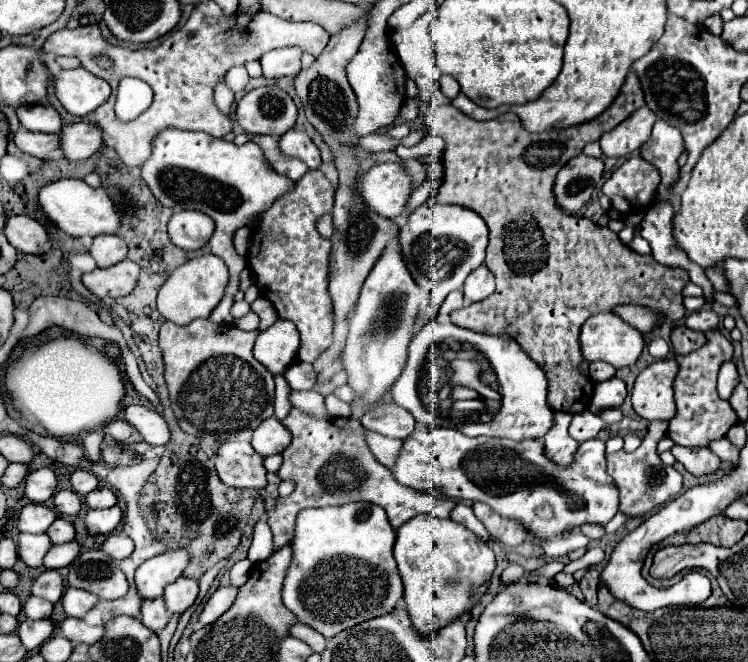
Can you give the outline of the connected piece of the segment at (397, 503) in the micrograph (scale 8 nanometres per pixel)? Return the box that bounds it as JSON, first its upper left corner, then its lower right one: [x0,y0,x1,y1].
[248,408,456,562]

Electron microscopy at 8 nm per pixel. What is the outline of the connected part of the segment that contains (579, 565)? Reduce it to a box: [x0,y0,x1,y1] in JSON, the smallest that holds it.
[562,547,605,573]

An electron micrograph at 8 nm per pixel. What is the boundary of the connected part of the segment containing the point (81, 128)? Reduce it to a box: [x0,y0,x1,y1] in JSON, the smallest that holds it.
[62,122,104,160]

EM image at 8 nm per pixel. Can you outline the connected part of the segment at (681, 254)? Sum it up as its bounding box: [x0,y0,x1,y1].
[640,202,712,298]

